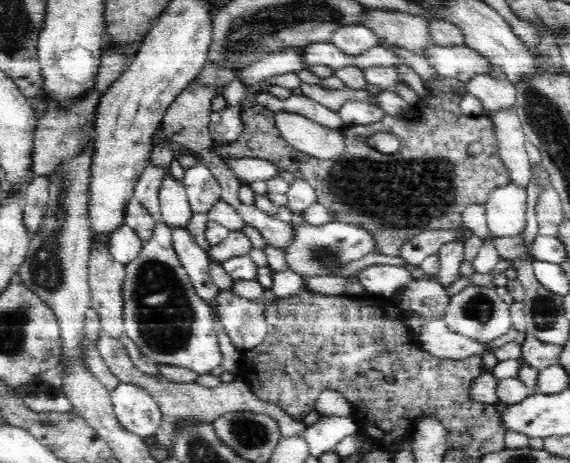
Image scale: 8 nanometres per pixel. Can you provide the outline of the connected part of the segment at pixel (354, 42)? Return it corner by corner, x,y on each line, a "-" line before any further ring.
351,24
337,28
330,41
344,54
356,57
364,50
380,45
381,37
369,27
360,24

